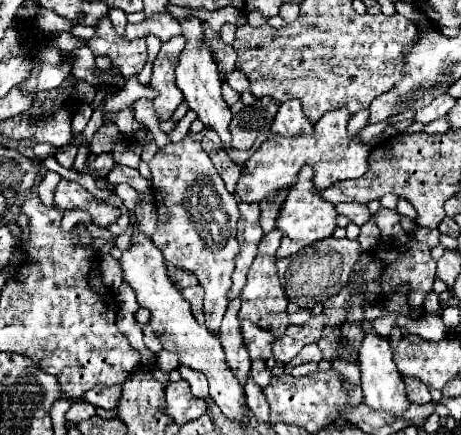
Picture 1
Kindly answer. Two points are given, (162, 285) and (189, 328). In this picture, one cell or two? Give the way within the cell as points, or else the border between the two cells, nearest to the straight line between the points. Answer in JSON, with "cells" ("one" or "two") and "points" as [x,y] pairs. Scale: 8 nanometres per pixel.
{"cells":"one","points":[[177,307]]}

